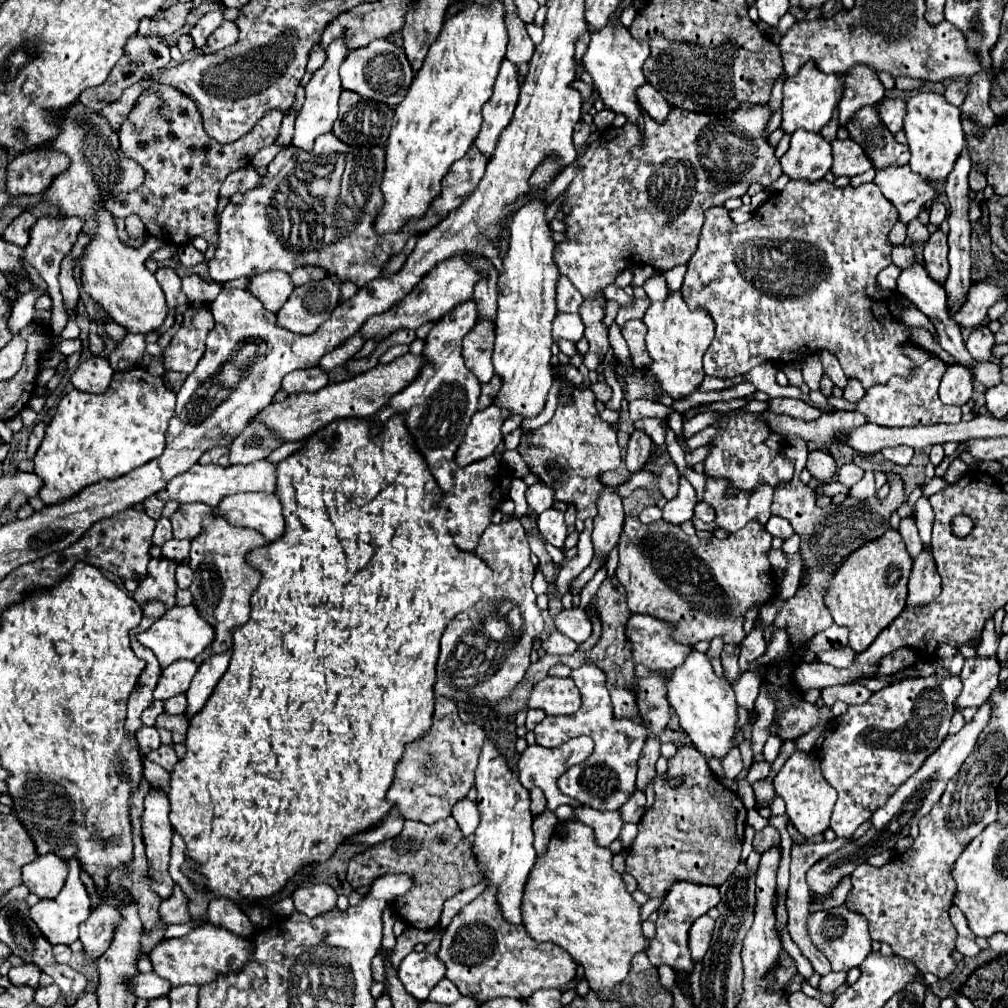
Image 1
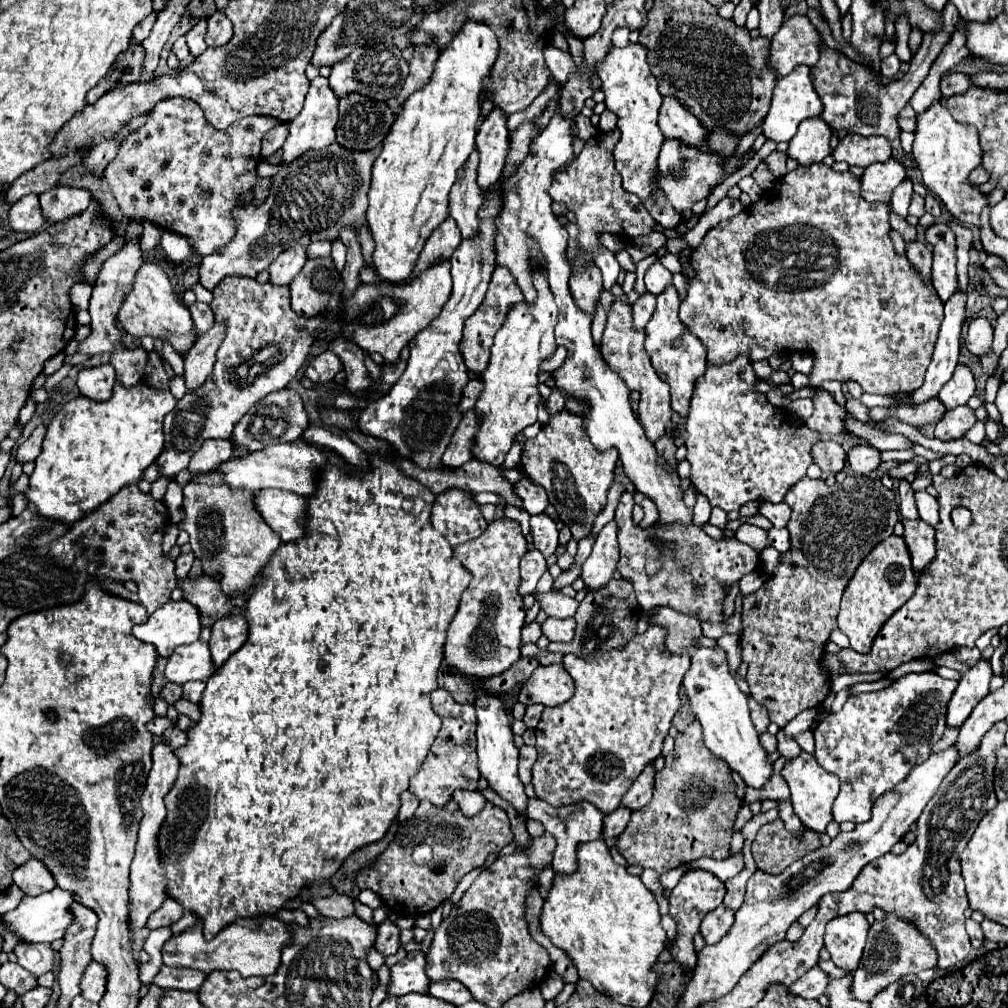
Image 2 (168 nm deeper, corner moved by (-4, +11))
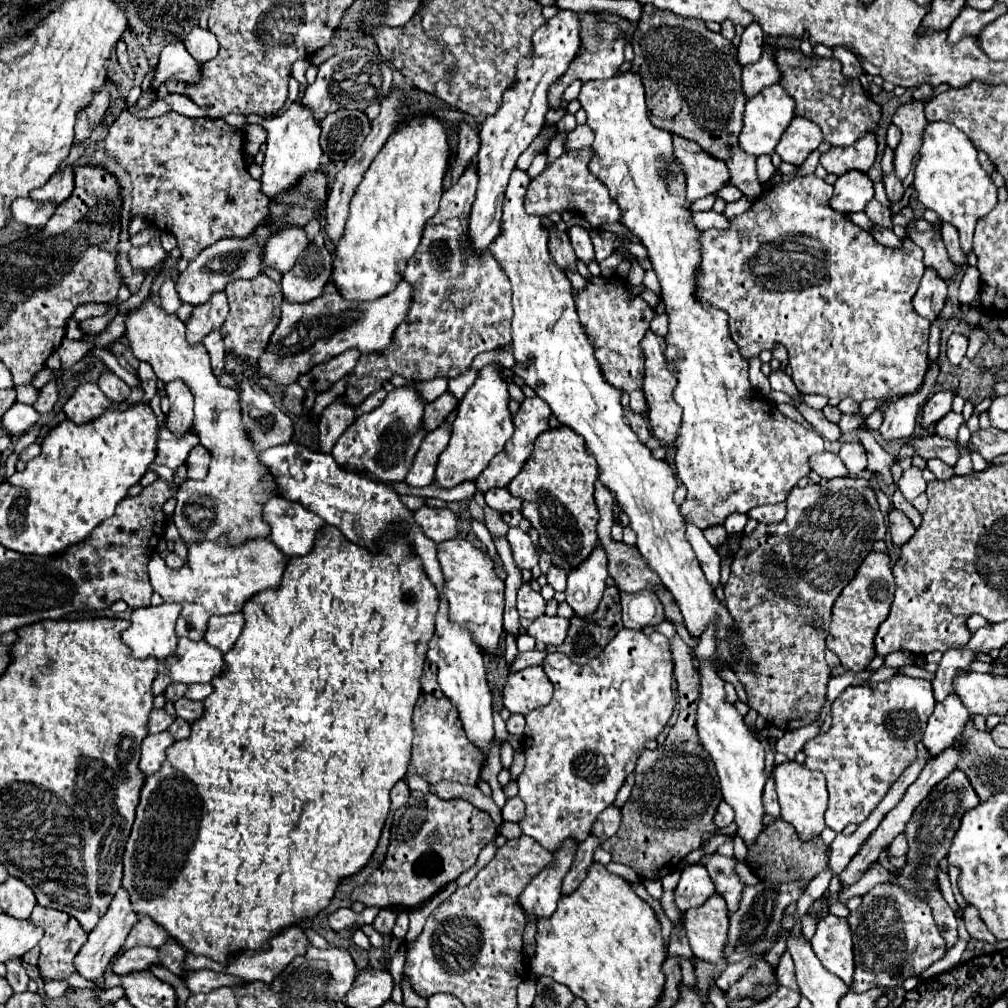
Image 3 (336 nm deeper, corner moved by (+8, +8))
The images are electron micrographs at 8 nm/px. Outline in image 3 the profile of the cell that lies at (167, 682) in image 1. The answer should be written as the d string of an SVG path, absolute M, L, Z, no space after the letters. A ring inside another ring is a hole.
M180 638L176 652L164 658L164 668L170 672L172 682L210 682L224 668L222 654L208 646L204 640L192 642Z

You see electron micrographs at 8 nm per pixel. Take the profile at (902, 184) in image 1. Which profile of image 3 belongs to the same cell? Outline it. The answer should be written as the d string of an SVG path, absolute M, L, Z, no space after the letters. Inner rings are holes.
M852 170L836 180L832 208L838 212L862 212L872 198L874 182L870 180L870 176Z

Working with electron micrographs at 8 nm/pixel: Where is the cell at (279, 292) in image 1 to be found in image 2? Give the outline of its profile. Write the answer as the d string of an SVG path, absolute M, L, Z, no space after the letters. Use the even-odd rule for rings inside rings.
M288 247L270 263L270 283L272 285L290 285L290 281L302 271L306 263L306 247Z

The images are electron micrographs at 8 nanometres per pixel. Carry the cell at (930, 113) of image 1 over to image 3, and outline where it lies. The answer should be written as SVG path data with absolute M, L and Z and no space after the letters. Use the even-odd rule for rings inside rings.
M928 122L922 138L920 158L914 166L914 188L918 200L934 210L942 222L950 222L960 232L960 244L966 254L972 252L972 234L976 222L996 206L996 186L978 164L978 150L954 124Z

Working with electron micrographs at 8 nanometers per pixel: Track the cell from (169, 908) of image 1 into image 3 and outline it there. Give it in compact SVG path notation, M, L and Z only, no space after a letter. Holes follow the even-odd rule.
M142 916L136 926L132 928L132 932L126 938L126 944L122 946L122 950L134 948L134 946L154 946L160 948L168 938L168 932L164 932L164 928L160 928L150 916Z

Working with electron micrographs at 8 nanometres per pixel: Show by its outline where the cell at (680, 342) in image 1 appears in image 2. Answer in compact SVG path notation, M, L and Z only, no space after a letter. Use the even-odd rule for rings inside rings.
M668 285L660 295L656 295L656 311L646 327L646 351L652 357L652 365L656 373L660 373L662 381L670 385L672 409L680 417L688 417L688 407L690 407L690 397L692 397L696 377L700 377L700 373L704 373L706 369L706 353L698 337L694 337L686 329L686 325L678 321L678 307L680 307L680 299L674 285ZM674 339L680 339L680 347L674 347Z

